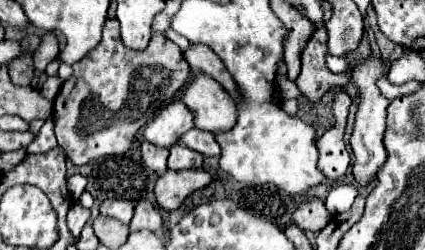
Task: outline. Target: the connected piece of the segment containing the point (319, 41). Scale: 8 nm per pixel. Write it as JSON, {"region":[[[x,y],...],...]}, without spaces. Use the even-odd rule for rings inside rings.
{"region":[[[318,27],[302,51],[302,73],[296,85],[310,103],[320,101],[328,89],[342,89],[350,81],[348,75],[334,75],[326,66],[326,41],[326,31]]]}

